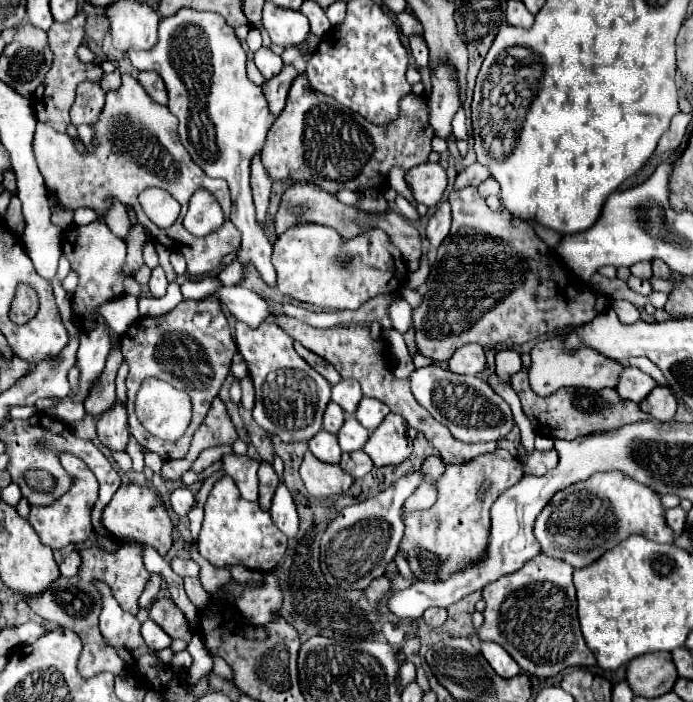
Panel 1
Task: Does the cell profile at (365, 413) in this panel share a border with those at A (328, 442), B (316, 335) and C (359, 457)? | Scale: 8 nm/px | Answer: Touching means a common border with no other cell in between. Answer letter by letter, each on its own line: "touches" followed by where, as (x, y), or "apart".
A: apart
B: touches (379, 399)
C: apart

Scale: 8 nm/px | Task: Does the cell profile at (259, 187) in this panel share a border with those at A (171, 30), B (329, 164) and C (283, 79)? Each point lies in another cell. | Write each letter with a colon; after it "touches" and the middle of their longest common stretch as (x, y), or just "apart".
A: touches (251, 190)
B: touches (266, 168)
C: apart

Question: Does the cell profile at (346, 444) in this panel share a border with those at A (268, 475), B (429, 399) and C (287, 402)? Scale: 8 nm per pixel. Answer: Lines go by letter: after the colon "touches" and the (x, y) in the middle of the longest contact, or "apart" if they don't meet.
A: apart
B: apart
C: apart

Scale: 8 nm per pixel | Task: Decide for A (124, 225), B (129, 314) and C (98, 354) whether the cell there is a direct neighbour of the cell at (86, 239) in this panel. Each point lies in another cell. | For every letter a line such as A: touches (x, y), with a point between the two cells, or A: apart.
A: touches (111, 230)
B: touches (104, 315)
C: touches (106, 330)

